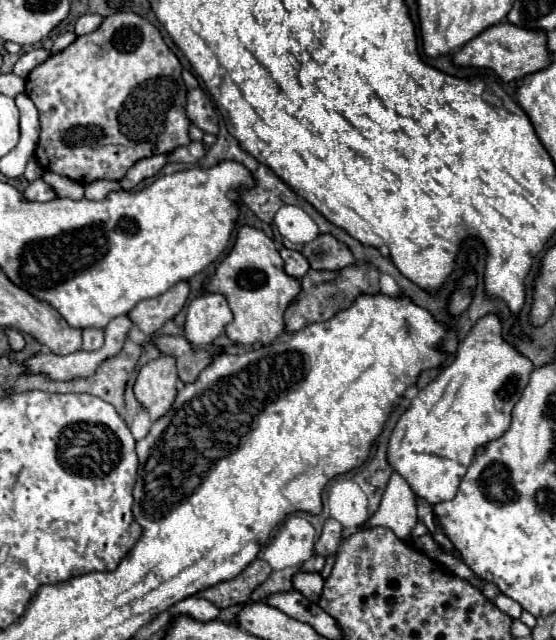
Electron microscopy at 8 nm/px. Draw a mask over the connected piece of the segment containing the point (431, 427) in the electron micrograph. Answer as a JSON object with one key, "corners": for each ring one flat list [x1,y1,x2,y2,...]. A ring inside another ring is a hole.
{"corners":[[483,316,459,344,453,362,431,384,419,390,419,394,411,400,411,408,399,418,387,450,393,470,399,472,409,482,411,490,427,502,437,504,451,500,475,456,475,450,491,440,497,440,511,426,511,410,519,402,533,368,533,362,519,354,519,350,503,338,503,322,499,316]]}

